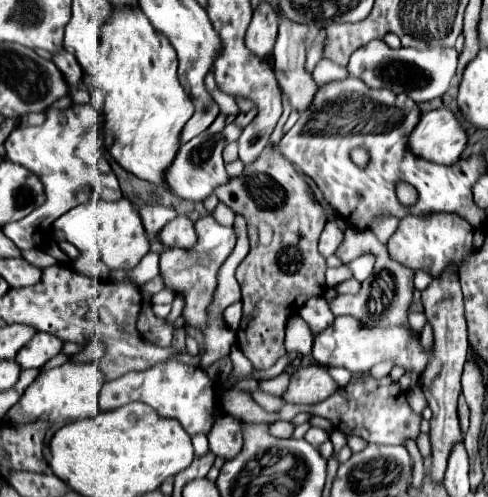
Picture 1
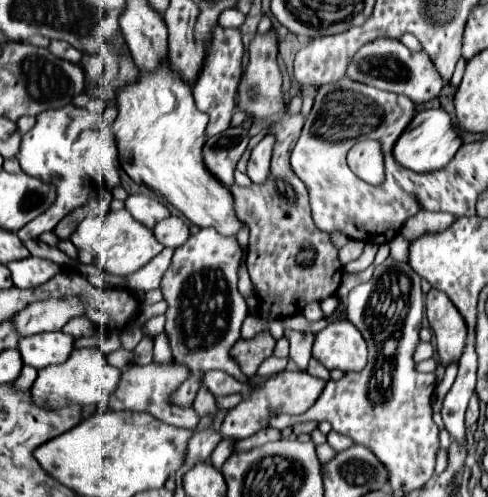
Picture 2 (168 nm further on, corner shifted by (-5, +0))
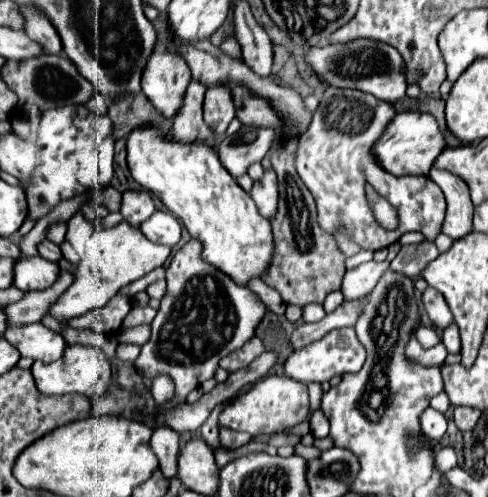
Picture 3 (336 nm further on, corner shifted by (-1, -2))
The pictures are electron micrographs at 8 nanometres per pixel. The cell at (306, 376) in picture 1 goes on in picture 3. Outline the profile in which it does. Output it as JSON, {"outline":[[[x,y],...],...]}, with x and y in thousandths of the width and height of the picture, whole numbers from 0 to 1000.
{"outline":[[[555,753],[531,769],[523,769],[498,797],[490,793],[449,837],[449,853],[486,869],[510,869],[514,877],[527,873],[555,873],[572,869],[588,857],[605,857],[625,845],[633,825],[633,797],[629,777],[613,765],[592,757]]]}

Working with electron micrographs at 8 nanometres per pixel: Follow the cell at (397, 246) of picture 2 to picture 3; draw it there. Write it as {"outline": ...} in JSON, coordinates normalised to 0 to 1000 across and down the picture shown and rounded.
{"outline":[[[879,483],[859,487],[859,491],[822,495],[822,503],[814,507],[814,515],[801,527],[801,543],[826,547],[830,555],[850,559],[863,551],[867,535],[875,535],[875,527],[883,527],[895,511],[900,511],[900,503]]]}

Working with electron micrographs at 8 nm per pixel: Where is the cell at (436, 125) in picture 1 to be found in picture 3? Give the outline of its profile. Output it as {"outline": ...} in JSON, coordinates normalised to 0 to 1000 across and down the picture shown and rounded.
{"outline":[[[822,225],[822,229],[814,229],[801,241],[801,249],[793,254],[793,266],[785,266],[785,274],[773,282],[773,290],[764,298],[777,330],[809,354],[879,350],[895,314],[908,302],[912,302],[912,278],[900,262],[891,233],[875,229],[875,225]]]}

